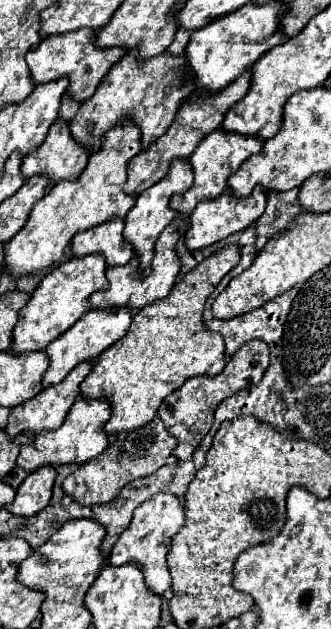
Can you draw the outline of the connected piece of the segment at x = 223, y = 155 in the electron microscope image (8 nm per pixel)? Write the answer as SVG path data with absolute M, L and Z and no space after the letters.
M221 126L217 130L213 130L211 134L207 134L207 138L203 138L203 142L195 148L195 152L189 158L189 162L193 166L193 172L195 172L193 186L185 194L173 196L171 202L169 202L169 206L175 212L179 212L179 214L189 216L203 198L217 198L227 188L229 174L235 172L235 170L239 170L239 166L249 156L261 152L263 142L265 140L261 136L243 136L243 134L235 134L235 132L225 132Z

